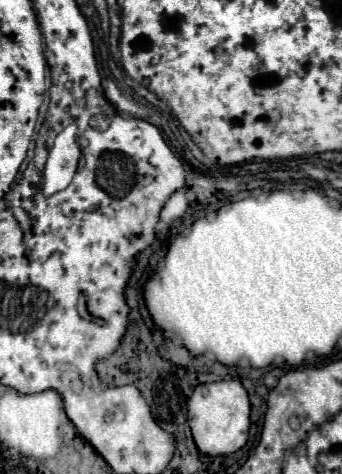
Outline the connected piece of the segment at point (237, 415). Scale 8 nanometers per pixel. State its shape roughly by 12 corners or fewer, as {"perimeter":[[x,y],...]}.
{"perimeter":[[240,380],[198,384],[188,424],[202,454],[238,452],[250,400]]}

